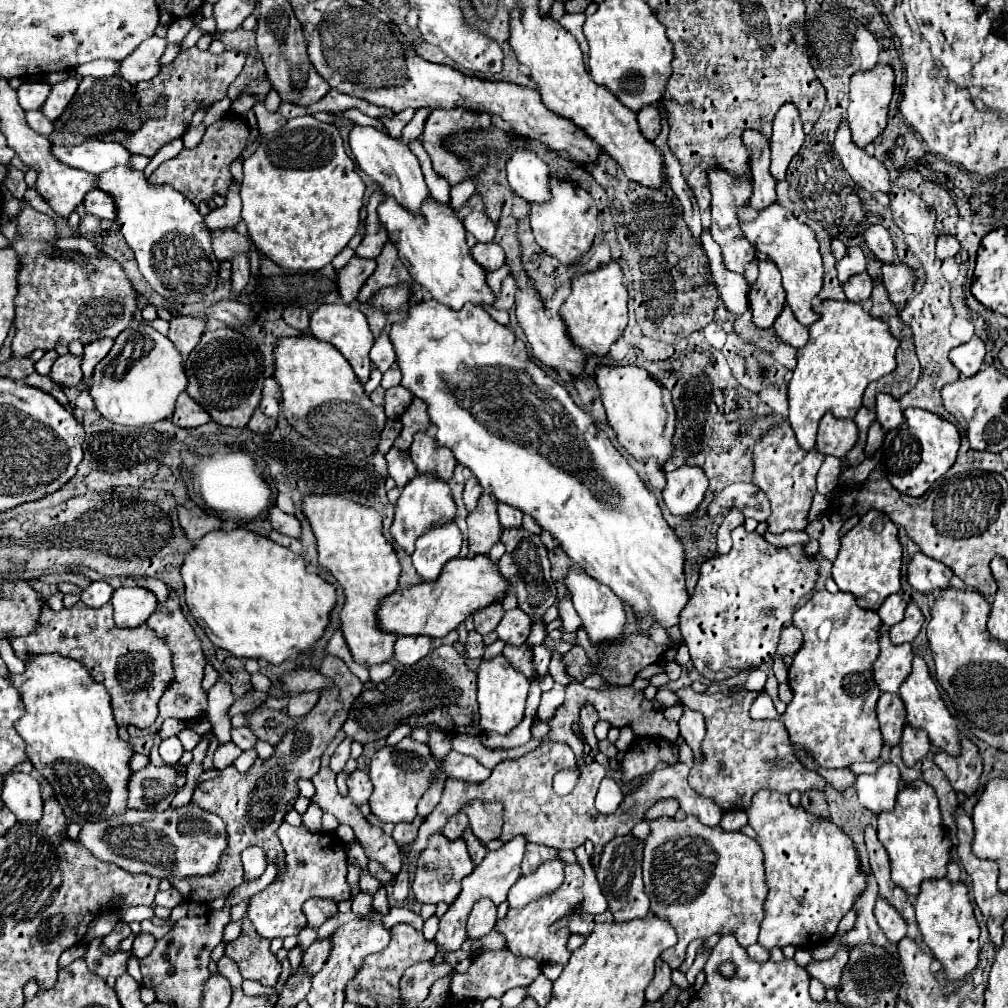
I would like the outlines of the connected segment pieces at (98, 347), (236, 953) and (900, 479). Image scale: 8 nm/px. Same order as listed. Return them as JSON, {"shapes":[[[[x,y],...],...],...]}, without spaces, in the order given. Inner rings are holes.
{"shapes":[[[[96,339],[96,341],[90,341],[84,345],[84,359],[82,359],[82,371],[84,371],[84,383],[88,385],[90,377],[92,377],[92,369],[96,367],[96,363],[100,359],[104,359],[104,355],[108,355],[110,347],[112,347],[112,339]]],[[[244,919],[240,937],[228,943],[226,955],[238,963],[244,979],[252,979],[268,987],[276,985],[282,965],[270,951],[270,941],[260,937],[248,919]]],[[[880,393],[876,397],[876,417],[884,433],[890,431],[884,439],[884,445],[874,456],[867,457],[860,465],[843,471],[839,476],[839,487],[844,489],[863,483],[876,466],[882,463],[886,477],[894,489],[910,497],[922,497],[930,489],[930,485],[936,479],[940,479],[956,461],[960,447],[960,433],[956,425],[924,409],[906,409],[902,415],[900,403],[886,393]]]]}

